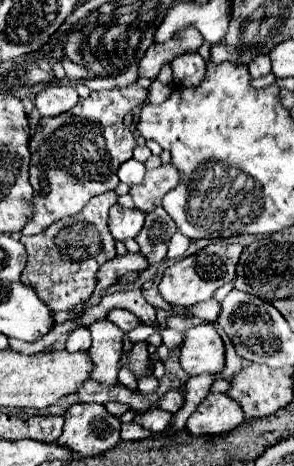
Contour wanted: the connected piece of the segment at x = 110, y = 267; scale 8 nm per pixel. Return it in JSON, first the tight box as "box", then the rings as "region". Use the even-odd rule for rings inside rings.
{"box":[85,252,147,310],"region":[[[137,252],[137,254],[125,254],[125,256],[115,256],[113,260],[105,262],[99,272],[97,272],[97,290],[93,290],[93,296],[85,302],[85,310],[99,304],[103,298],[105,288],[113,286],[123,274],[131,272],[131,270],[143,270],[147,264],[147,260]]]}

